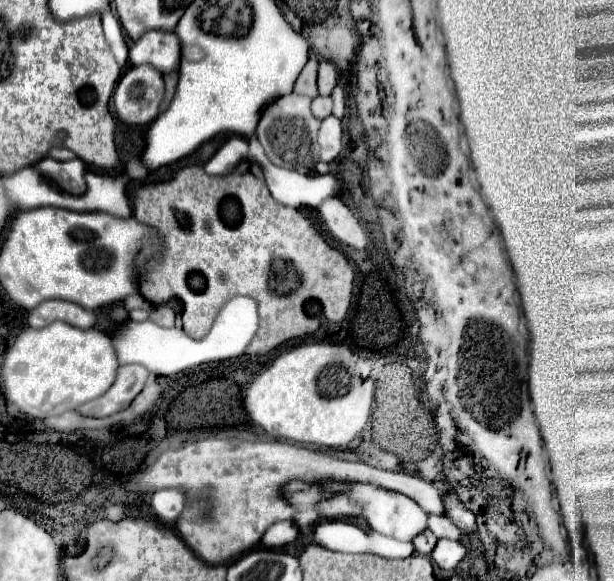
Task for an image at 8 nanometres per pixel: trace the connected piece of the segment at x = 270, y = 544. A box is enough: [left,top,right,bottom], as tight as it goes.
[261,521,299,549]

